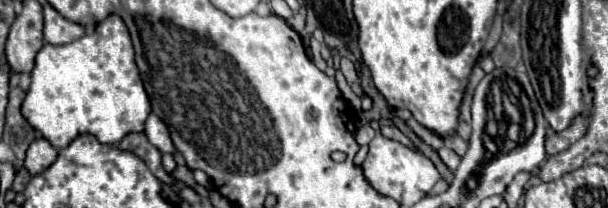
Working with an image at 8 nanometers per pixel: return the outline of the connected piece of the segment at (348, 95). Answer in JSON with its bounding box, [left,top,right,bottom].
[335,70,361,110]

